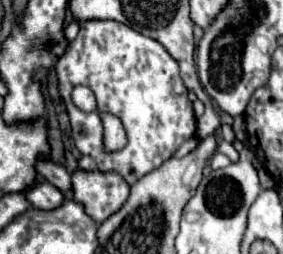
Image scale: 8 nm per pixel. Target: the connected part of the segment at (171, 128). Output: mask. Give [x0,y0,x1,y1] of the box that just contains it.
[54,20,196,184]

